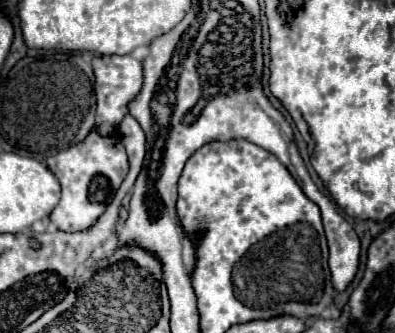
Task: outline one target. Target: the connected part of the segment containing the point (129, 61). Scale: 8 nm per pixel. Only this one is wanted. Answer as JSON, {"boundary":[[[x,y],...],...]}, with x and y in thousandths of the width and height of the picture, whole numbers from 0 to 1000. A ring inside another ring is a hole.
{"boundary":[[[251,165],[230,183],[241,219],[241,291],[246,291],[246,393],[266,411],[296,405],[301,369],[327,339],[322,315],[347,291],[362,255],[362,201],[357,183],[332,165]]]}

